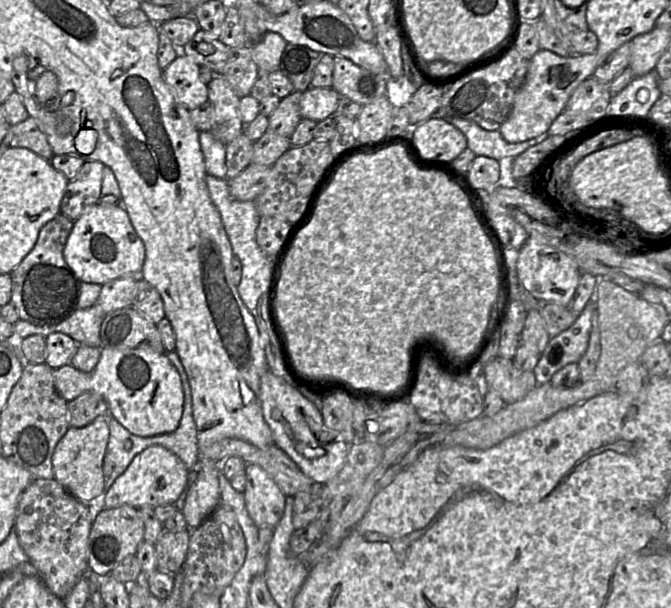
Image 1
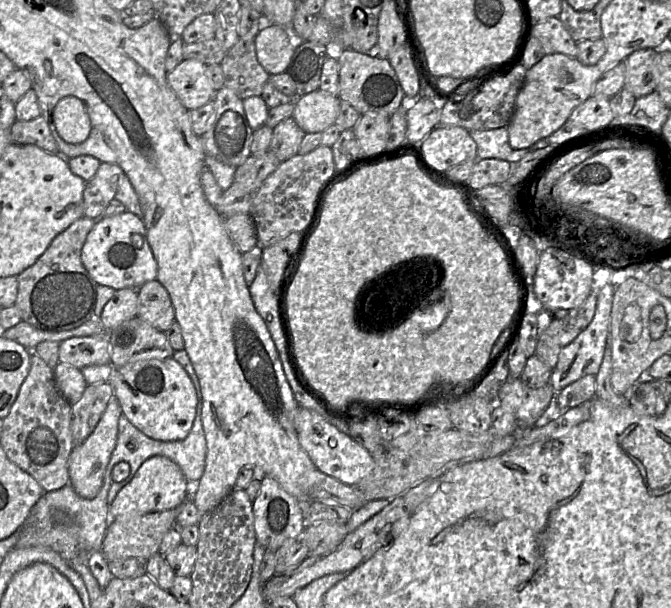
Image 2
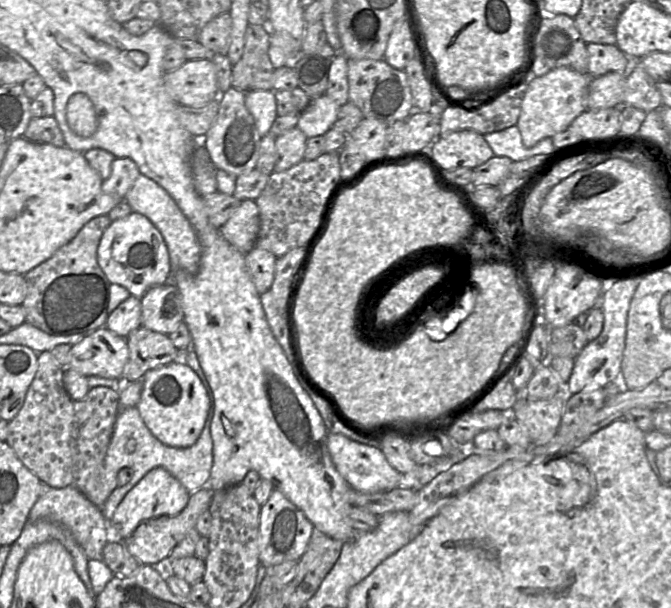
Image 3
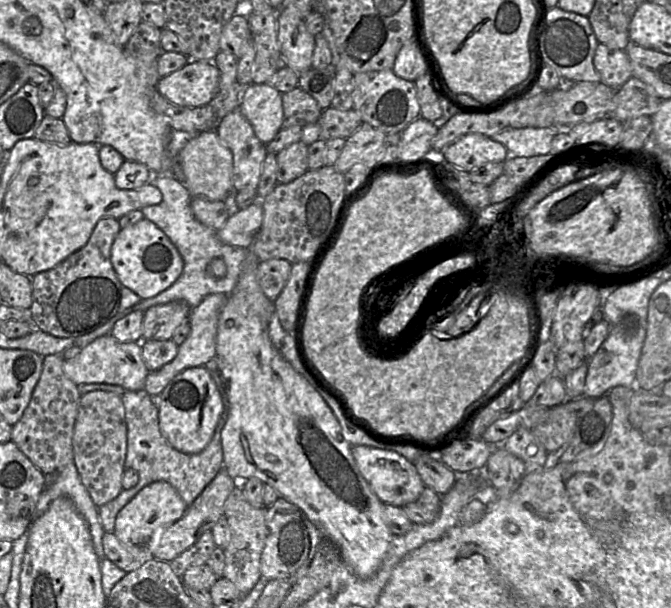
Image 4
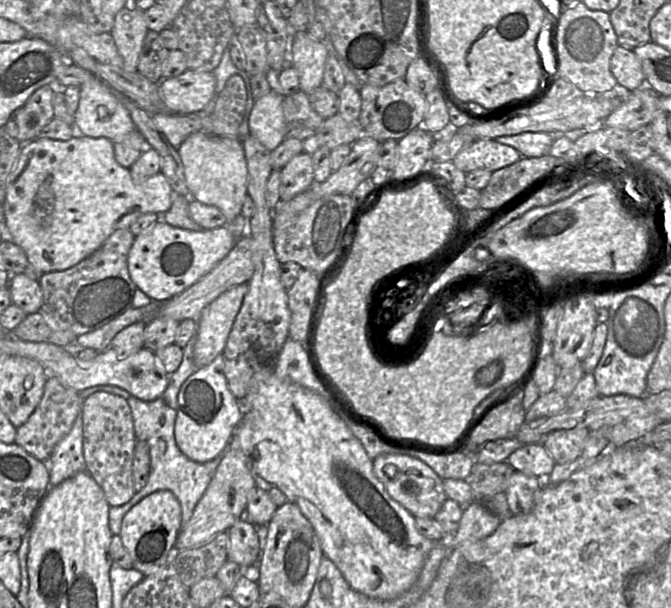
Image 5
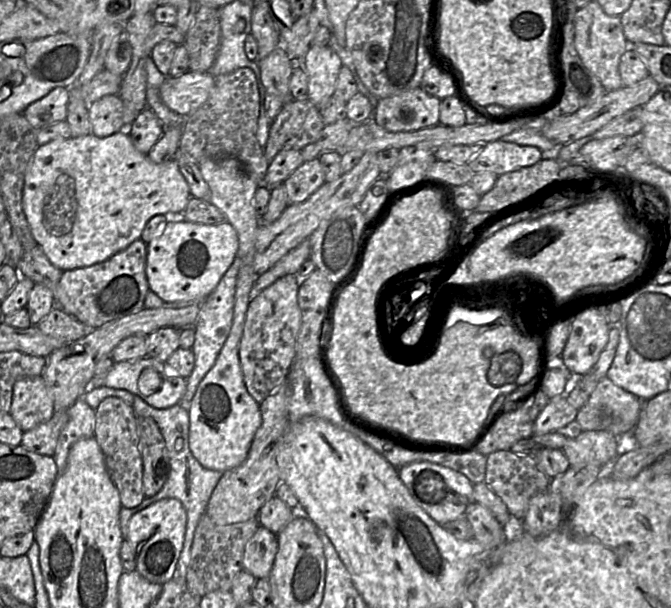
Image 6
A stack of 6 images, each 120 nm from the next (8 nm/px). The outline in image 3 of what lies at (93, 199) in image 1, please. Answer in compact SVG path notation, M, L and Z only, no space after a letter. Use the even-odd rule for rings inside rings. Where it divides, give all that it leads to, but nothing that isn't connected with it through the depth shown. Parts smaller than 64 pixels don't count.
M116 158L111 165L111 174L103 180L101 189L112 197L124 198L140 175L137 165L131 159Z

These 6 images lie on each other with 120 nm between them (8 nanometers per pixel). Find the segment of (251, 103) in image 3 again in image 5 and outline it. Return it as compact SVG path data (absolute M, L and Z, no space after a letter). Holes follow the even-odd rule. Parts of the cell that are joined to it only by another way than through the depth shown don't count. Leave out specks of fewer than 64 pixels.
M272 90L255 100L248 117L250 135L269 151L274 150L285 139L286 122L283 112L283 96Z

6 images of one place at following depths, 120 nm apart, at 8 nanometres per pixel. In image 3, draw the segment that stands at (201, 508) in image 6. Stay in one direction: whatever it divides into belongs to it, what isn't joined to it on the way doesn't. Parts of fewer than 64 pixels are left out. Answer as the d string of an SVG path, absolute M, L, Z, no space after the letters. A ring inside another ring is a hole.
M213 402L203 431L197 442L187 448L175 448L161 443L145 425L137 407L122 409L117 417L114 433L109 445L102 474L98 482L89 482L81 493L101 508L109 495L118 487L118 473L122 468L133 470L133 477L127 484L131 490L149 471L163 468L172 474L191 494L205 487L213 465L213 440L210 425L213 417Z

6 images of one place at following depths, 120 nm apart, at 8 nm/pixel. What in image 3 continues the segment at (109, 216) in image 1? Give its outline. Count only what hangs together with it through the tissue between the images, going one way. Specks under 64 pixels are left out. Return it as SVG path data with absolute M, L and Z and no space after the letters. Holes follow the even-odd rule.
M136 212L112 221L106 228L99 242L97 261L111 284L124 287L138 299L149 288L165 284L171 273L169 252L162 235L149 219Z

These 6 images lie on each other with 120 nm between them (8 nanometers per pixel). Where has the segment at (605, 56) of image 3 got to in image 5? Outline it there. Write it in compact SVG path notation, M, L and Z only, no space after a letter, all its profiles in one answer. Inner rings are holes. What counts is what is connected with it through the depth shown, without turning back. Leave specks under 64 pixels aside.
M618 46L610 60L610 71L617 81L617 85L613 90L614 93L623 93L623 95L628 95L629 91L633 91L645 85L645 75L641 63L633 50Z

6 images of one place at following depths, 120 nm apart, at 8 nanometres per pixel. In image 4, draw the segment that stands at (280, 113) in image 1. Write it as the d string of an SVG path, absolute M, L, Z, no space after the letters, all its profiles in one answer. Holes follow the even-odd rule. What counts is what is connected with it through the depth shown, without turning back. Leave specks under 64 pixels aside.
M302 141L281 150L276 159L278 184L288 184L309 170L308 146Z

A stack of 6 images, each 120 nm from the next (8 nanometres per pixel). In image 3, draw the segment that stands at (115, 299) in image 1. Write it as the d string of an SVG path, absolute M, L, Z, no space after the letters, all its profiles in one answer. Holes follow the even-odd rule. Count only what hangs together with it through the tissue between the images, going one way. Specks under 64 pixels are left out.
M132 295L110 313L106 322L106 328L121 338L127 338L141 326L140 299Z

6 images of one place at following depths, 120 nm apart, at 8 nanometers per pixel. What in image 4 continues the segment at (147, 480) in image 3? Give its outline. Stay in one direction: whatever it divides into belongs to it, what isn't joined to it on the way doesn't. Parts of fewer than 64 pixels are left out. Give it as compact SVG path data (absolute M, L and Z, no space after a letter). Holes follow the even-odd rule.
M165 481L142 488L118 513L114 533L121 544L141 565L154 559L154 551L167 527L183 517L188 506L178 491Z

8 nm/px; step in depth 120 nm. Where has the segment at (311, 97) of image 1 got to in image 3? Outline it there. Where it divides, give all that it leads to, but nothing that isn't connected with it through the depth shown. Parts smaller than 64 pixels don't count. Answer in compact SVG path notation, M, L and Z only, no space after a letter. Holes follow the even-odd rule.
M326 94L312 98L307 108L299 115L297 128L307 138L323 136L335 123L339 107Z

